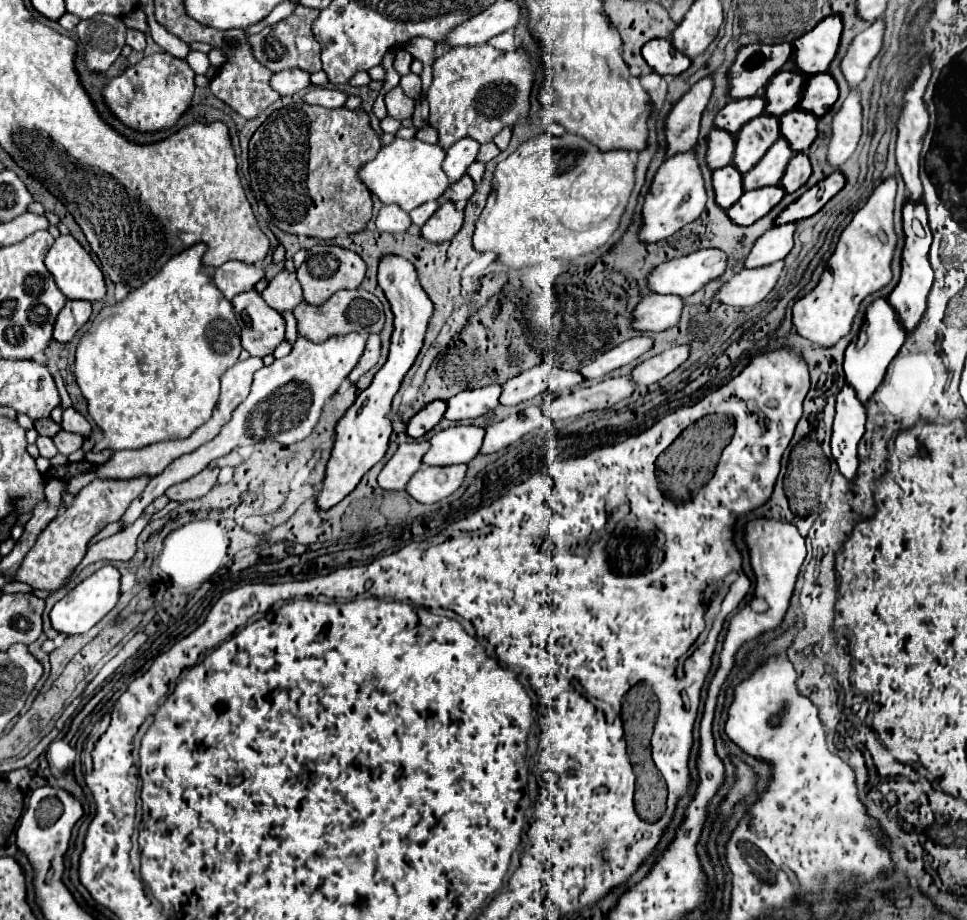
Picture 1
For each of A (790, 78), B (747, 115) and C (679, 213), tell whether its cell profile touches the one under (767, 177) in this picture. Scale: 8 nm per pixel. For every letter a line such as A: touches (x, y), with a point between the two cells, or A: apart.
A: apart
B: apart
C: apart

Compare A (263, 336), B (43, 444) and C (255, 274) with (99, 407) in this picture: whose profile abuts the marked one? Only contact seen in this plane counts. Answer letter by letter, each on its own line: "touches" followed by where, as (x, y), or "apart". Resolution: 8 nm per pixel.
A: touches (238, 321)
B: apart
C: touches (220, 288)

